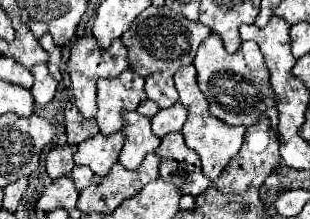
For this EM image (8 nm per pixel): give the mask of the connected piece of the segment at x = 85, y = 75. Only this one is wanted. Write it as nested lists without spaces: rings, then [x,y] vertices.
[[[82,37],[78,41],[74,41],[72,49],[70,49],[70,61],[68,61],[68,73],[72,79],[72,89],[74,89],[74,105],[78,107],[78,111],[82,113],[84,119],[90,119],[96,115],[96,81],[102,77],[118,77],[124,69],[128,67],[128,59],[126,59],[126,47],[122,45],[120,39],[116,39],[112,43],[110,49],[102,51],[96,43],[94,37]]]

